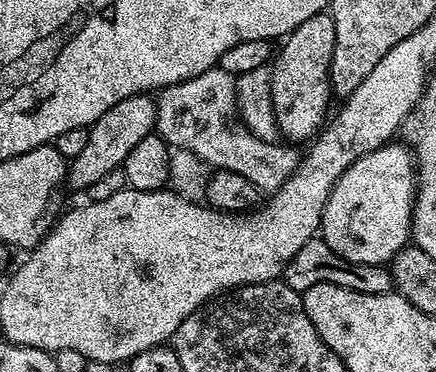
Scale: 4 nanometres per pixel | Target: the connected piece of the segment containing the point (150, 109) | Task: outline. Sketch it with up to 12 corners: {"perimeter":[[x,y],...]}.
{"perimeter":[[151,94],[126,97],[87,128],[66,167],[80,193],[156,130]]}

